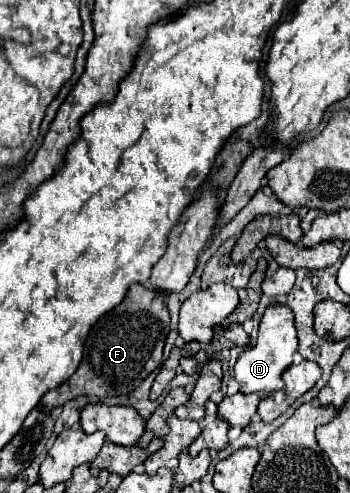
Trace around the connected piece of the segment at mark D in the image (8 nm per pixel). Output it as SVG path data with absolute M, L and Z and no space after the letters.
M270 305L264 311L264 317L260 321L258 341L252 349L244 349L234 365L234 377L240 385L242 393L274 393L284 387L282 373L286 367L292 365L292 355L298 349L296 339L296 327L294 327L294 313L288 305Z

